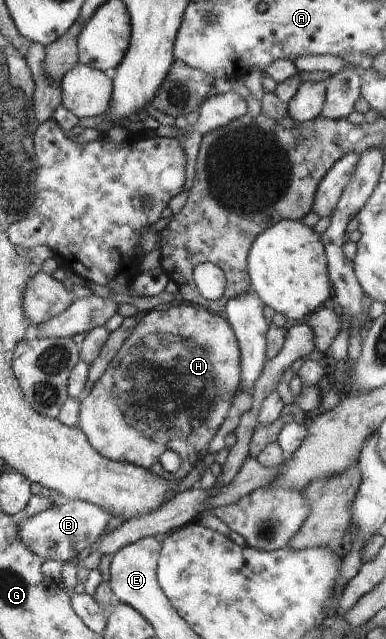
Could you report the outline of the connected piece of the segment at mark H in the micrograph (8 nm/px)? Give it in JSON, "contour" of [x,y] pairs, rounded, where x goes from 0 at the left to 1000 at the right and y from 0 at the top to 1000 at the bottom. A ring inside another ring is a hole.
{"contour":[[[472,473],[464,479],[446,479],[433,485],[396,482],[389,487],[368,490],[358,507],[347,512],[342,523],[321,534],[316,545],[301,557],[282,567],[280,576],[269,585],[246,598],[246,603],[228,612],[228,617],[205,629],[205,664],[207,673],[223,681],[228,692],[244,700],[256,712],[311,721],[337,725],[376,734],[396,734],[399,739],[433,753],[469,751],[497,736],[505,725],[528,718],[539,710],[539,695],[570,665],[585,657],[604,640],[598,637],[604,623],[624,604],[624,551],[619,538],[609,527],[609,520],[585,501],[580,493],[534,487],[513,477]],[[430,704],[448,704],[469,717],[469,728],[459,739],[438,740],[415,726],[415,712]]]}

